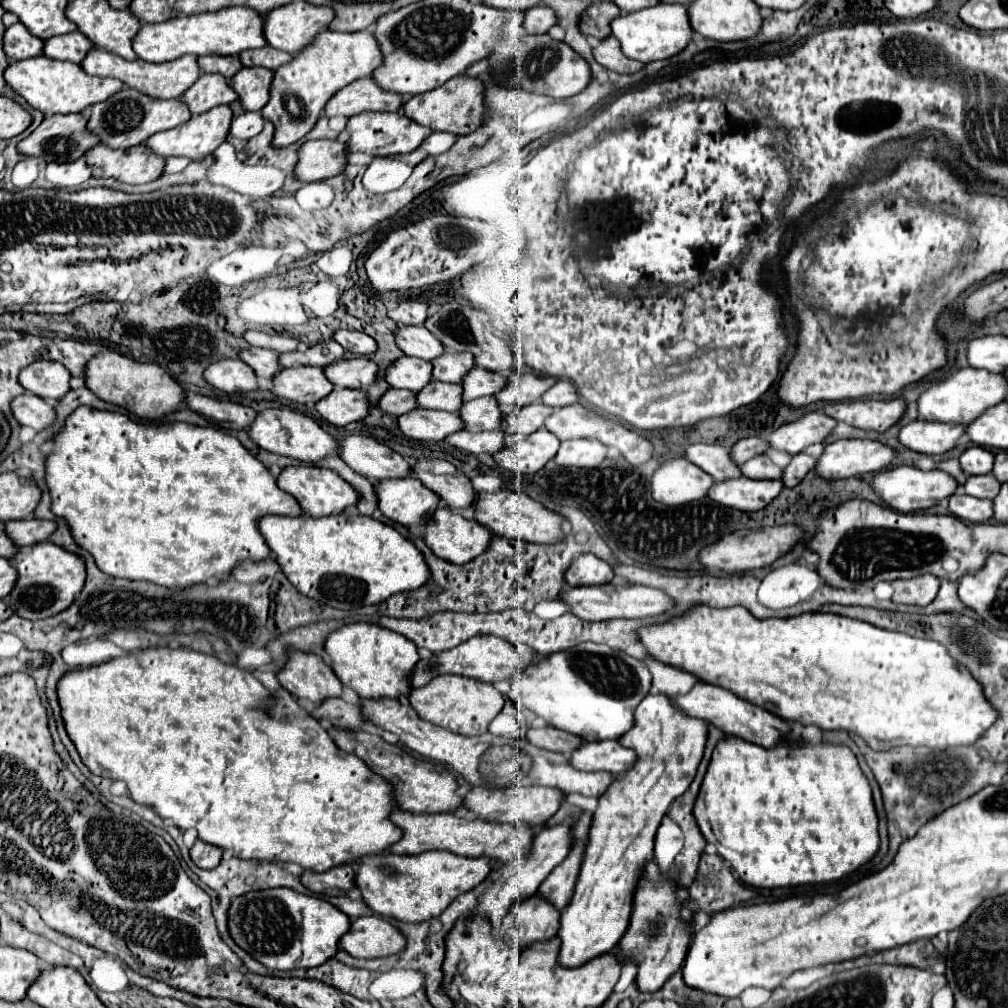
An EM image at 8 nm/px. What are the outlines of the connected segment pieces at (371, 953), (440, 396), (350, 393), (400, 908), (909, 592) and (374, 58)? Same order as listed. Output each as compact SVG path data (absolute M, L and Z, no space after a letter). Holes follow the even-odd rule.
M361 916L341 938L341 948L353 958L383 958L405 946L403 934L379 916Z
M429 382L425 390L417 392L417 404L421 408L435 408L457 412L461 408L461 384L447 384L447 382Z
M333 388L325 398L315 402L315 410L335 426L347 426L367 416L369 404L365 392L351 388Z
M433 850L417 856L395 856L395 854L365 856L361 858L355 882L363 894L363 900L373 912L401 922L417 924L441 914L449 906L449 902L453 902L453 898L483 884L489 874L491 874L489 858L461 858L449 852ZM387 862L393 864L395 876L387 876L383 872L383 866Z
M933 574L915 576L909 580L895 580L893 582L893 602L897 604L917 604L925 606L933 602L939 590L939 580Z
M321 30L317 38L293 56L293 62L279 66L273 76L269 102L261 108L265 120L275 124L275 146L299 144L303 136L315 126L325 102L343 86L357 78L371 76L371 72L383 62L379 44L371 30L363 32L331 32Z

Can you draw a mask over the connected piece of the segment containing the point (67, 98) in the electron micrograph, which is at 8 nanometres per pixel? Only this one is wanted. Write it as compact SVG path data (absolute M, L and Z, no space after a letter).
M37 56L31 60L17 60L11 62L5 68L5 82L21 96L25 102L41 110L45 116L51 114L71 114L81 112L91 104L107 100L111 94L123 88L123 82L117 78L101 78L101 76L89 76L81 70L75 62L63 62L63 60L51 60L47 56Z

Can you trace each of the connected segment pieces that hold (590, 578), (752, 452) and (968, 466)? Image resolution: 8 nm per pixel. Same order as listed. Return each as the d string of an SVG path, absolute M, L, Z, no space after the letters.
M581 554L565 572L565 580L571 588L601 586L611 582L613 576L613 568L593 554Z
M749 436L749 438L741 438L739 442L733 444L731 458L733 458L733 462L737 462L737 466L741 466L749 458L753 458L757 454L763 454L765 450L767 450L767 442L763 438Z
M967 448L959 458L961 470L965 474L989 474L993 470L993 454L985 448Z

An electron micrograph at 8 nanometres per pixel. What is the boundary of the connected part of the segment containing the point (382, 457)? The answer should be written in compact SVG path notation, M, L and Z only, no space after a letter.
M351 434L341 440L339 456L359 474L369 480L407 478L413 474L413 464L399 452L379 444L373 438Z

